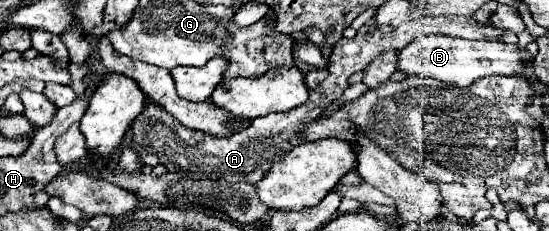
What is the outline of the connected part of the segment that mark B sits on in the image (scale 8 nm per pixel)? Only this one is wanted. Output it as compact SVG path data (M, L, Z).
M417 36L403 50L397 52L397 70L407 76L427 76L441 82L449 82L461 88L473 84L473 80L503 74L509 76L513 72L521 74L523 64L519 58L519 50L513 44L503 44L497 40L465 40L453 36Z

